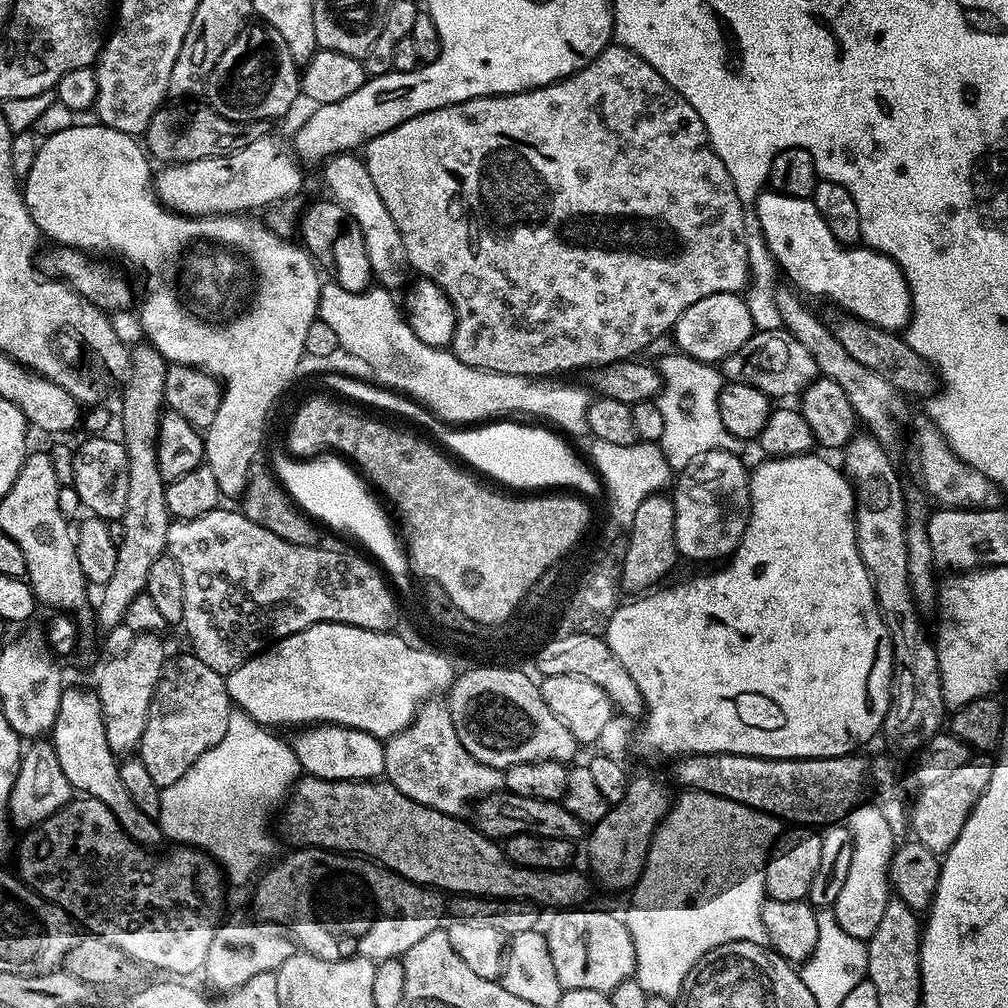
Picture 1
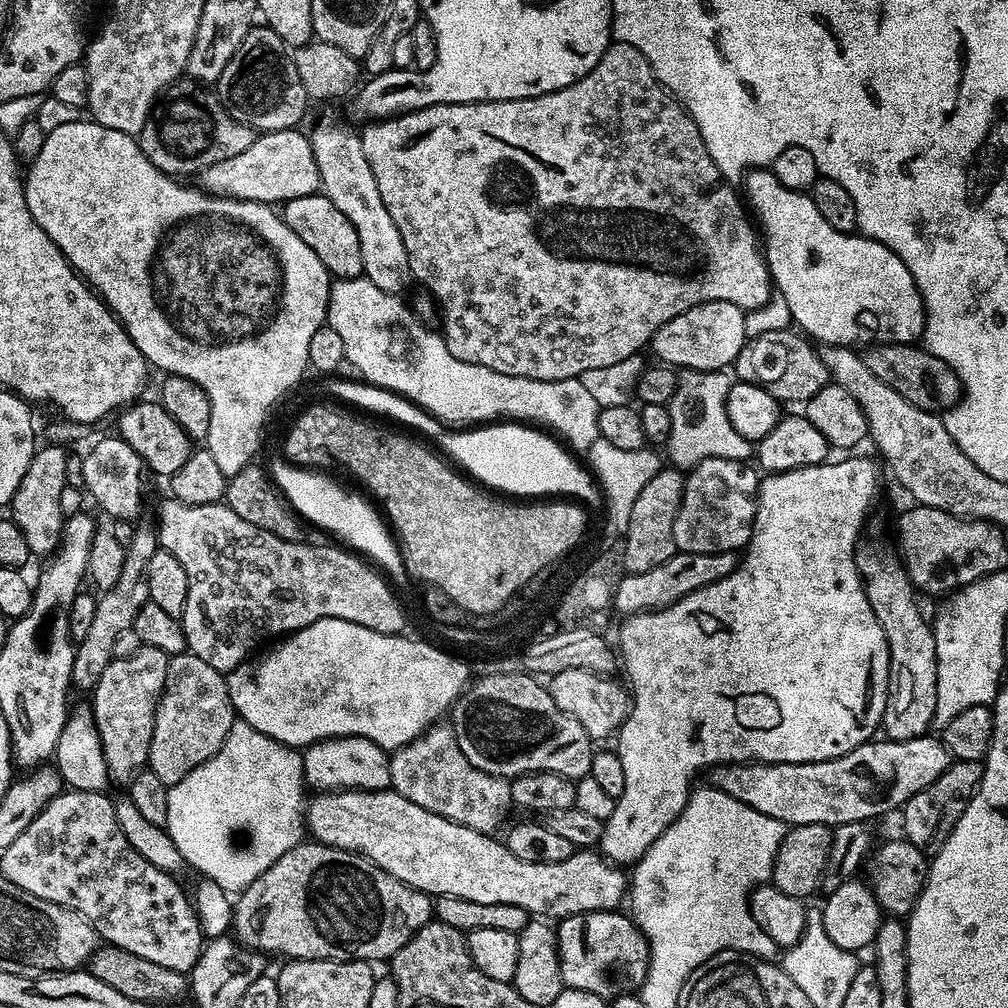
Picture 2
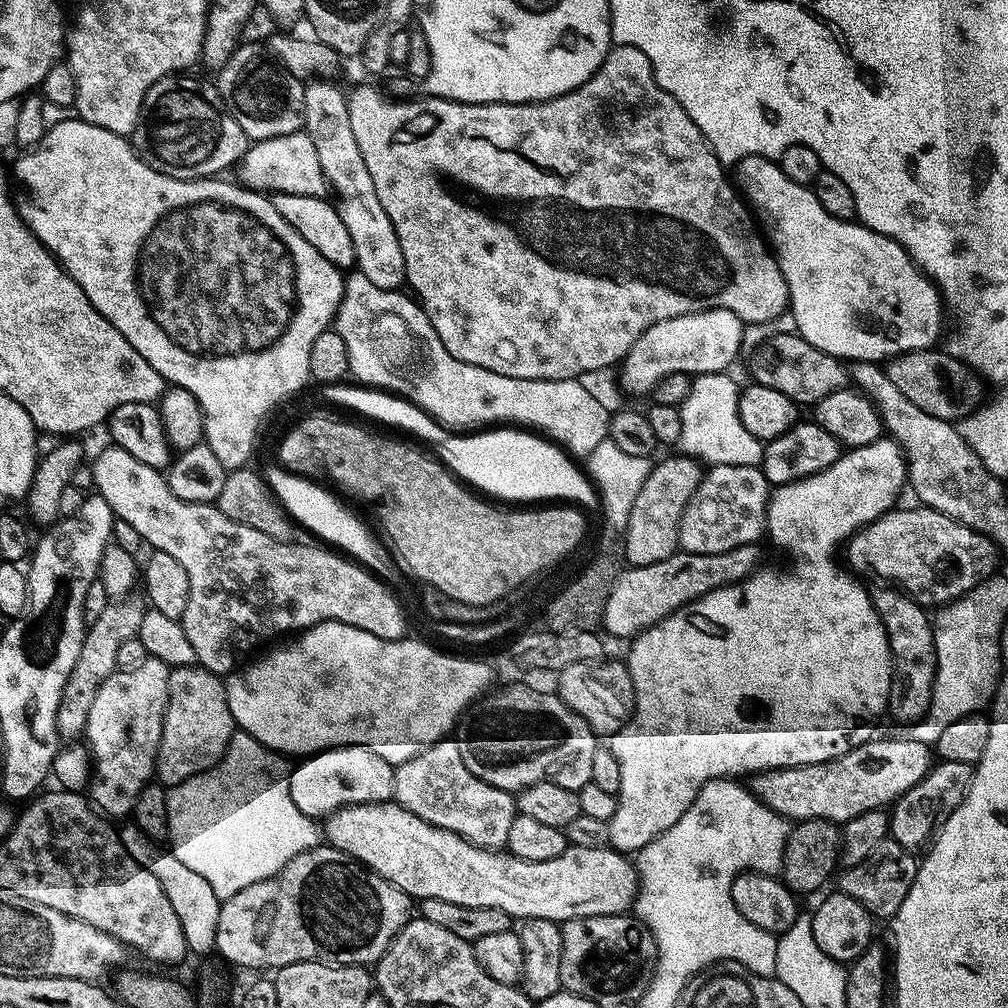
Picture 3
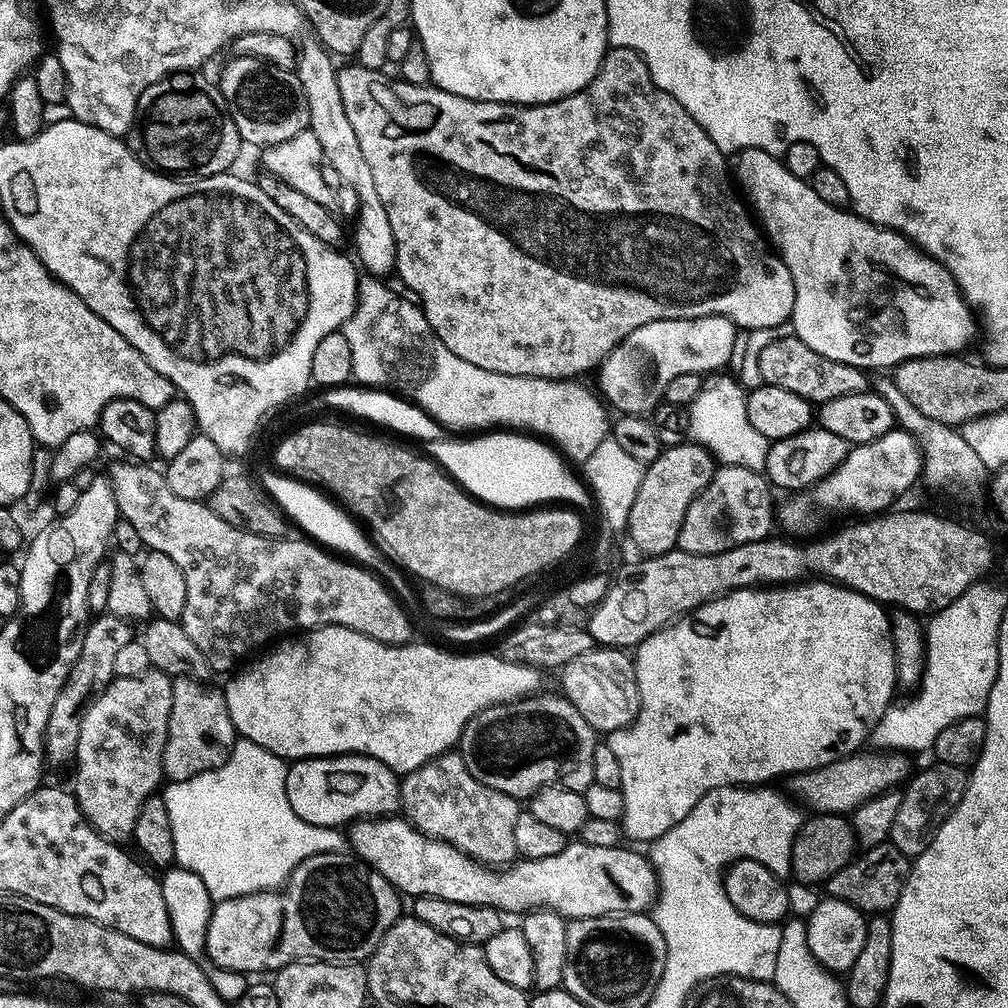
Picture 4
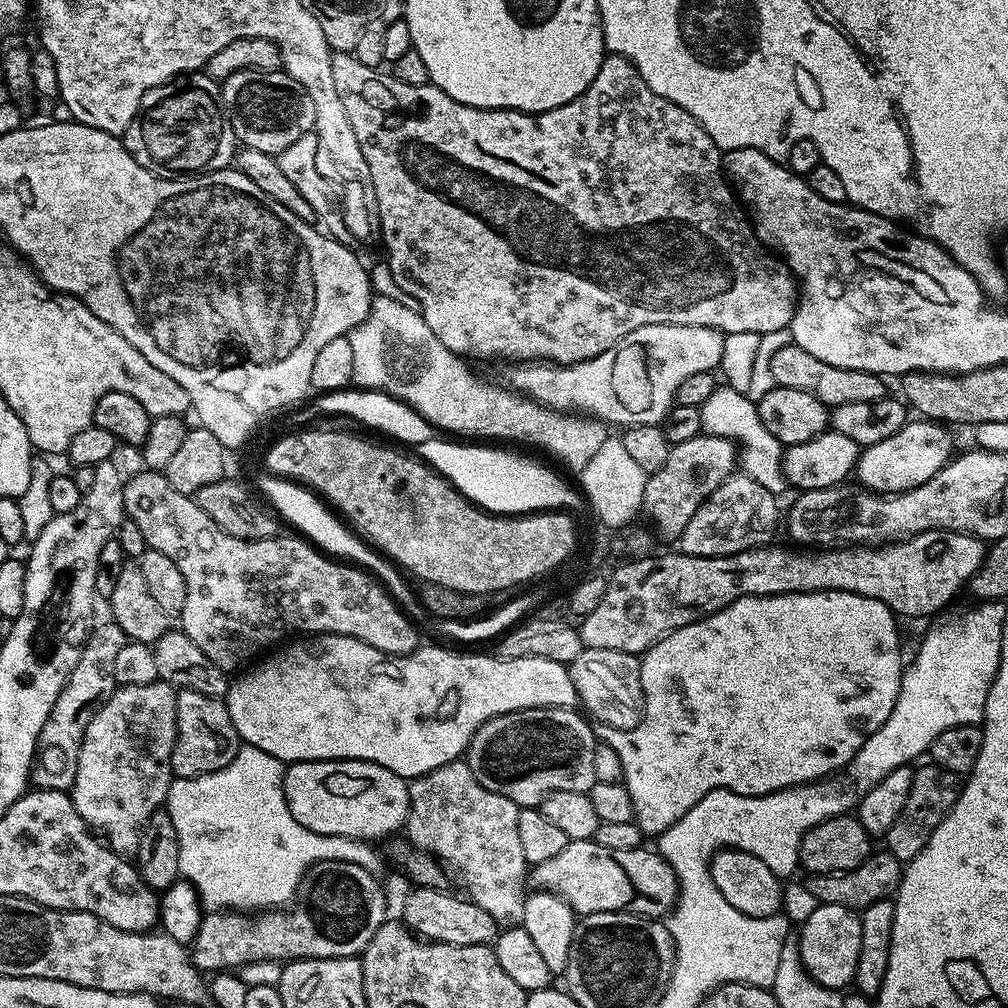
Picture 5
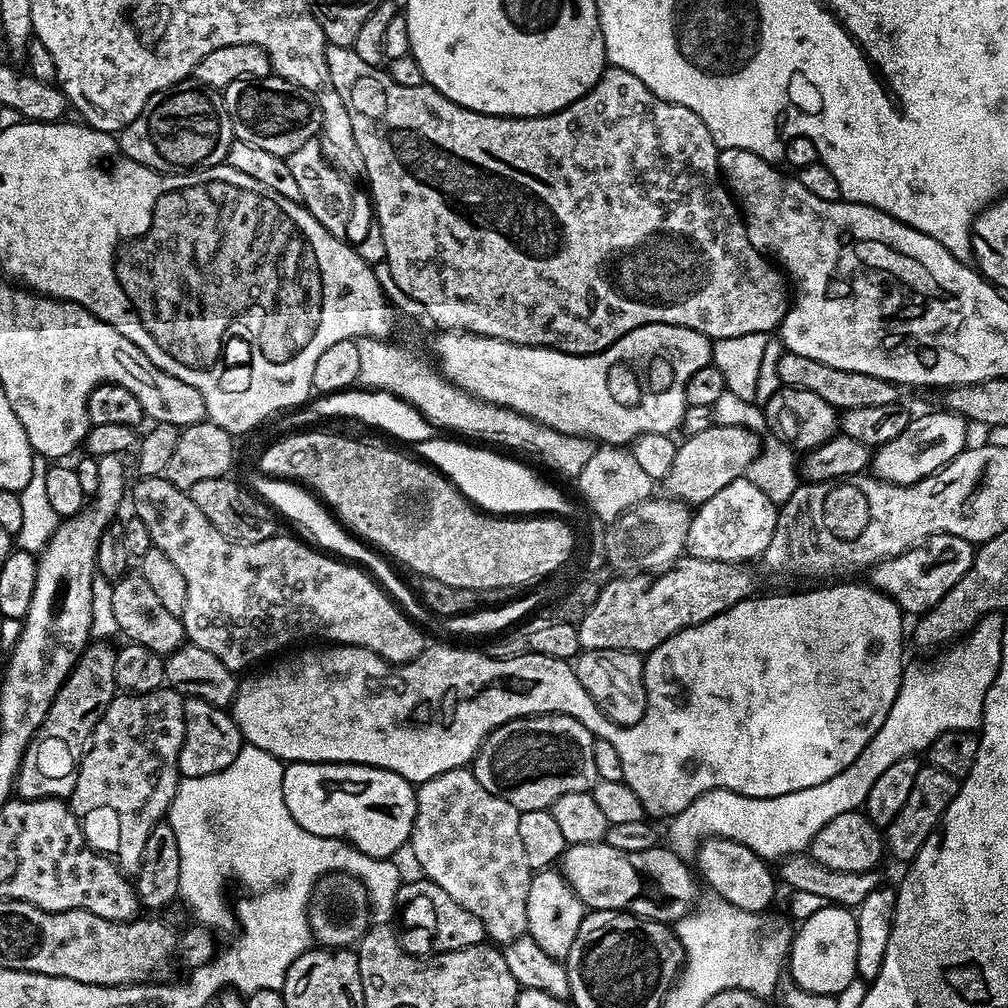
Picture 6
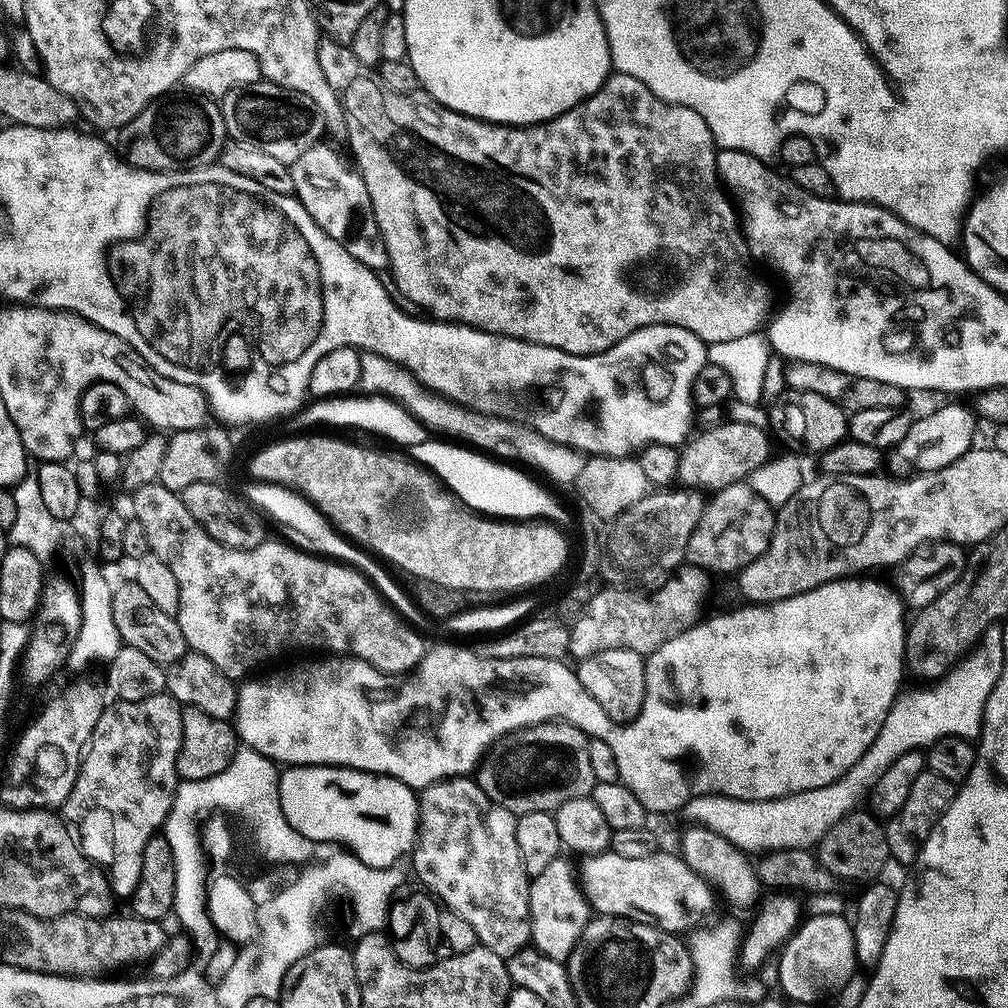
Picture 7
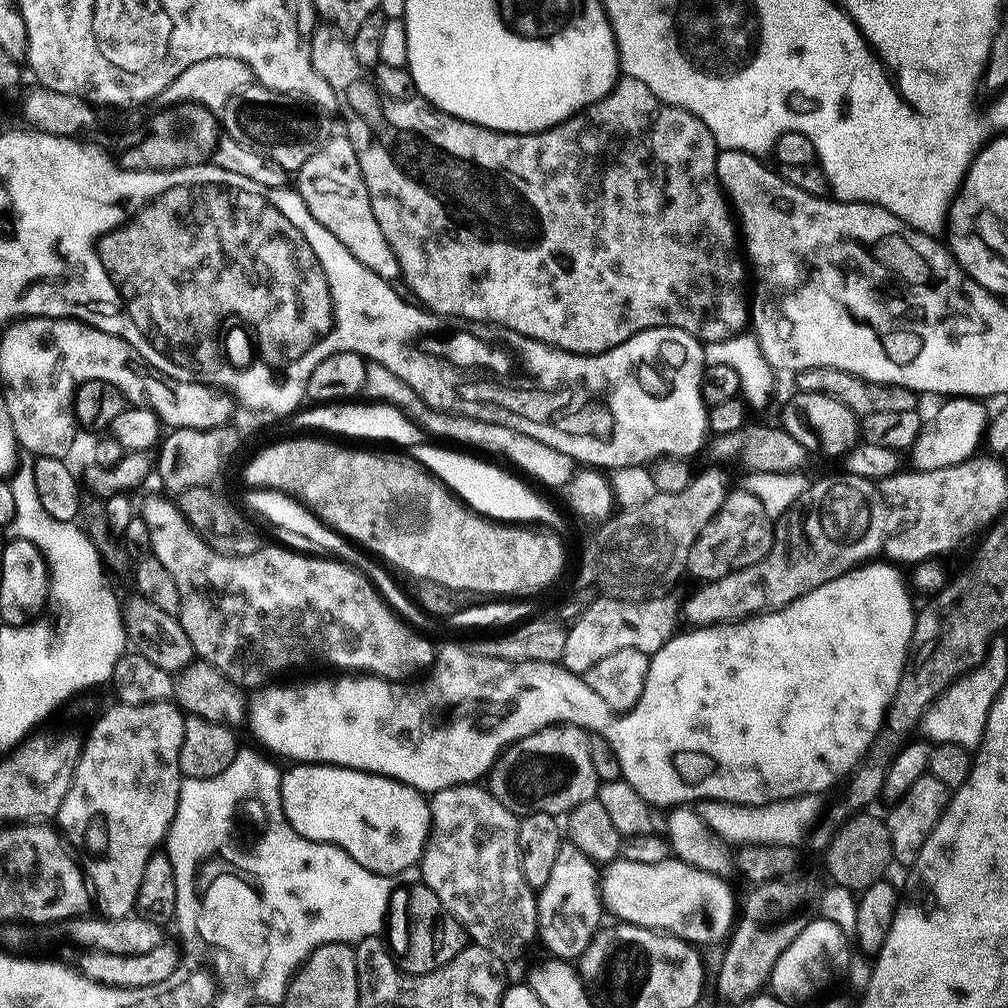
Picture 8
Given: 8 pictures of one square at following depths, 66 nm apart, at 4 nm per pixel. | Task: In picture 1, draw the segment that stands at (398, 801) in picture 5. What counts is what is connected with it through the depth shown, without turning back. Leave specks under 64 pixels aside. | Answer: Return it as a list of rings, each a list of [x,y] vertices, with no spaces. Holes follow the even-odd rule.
[[[340,724],[305,727],[291,741],[301,769],[323,780],[375,780],[384,776],[384,745],[381,737],[362,730],[343,728]]]

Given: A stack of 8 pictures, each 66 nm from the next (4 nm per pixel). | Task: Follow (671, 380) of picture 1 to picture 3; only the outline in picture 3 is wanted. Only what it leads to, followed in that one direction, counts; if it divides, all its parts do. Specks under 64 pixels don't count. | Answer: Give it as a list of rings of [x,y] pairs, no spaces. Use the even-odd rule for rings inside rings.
[[[725,371],[701,372],[690,386],[690,392],[678,405],[682,420],[679,451],[700,461],[701,465],[746,466],[749,458],[760,458],[764,454],[764,444],[738,418],[738,398],[740,388],[736,387]]]

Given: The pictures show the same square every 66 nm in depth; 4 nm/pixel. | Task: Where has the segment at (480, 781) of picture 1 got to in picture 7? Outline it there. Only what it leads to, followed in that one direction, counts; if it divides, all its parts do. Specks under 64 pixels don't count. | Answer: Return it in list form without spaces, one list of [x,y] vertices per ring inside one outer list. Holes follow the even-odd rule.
[[[449,778],[440,780],[436,784],[430,785],[419,793],[418,803],[420,806],[420,827],[416,837],[416,846],[410,853],[410,861],[412,860],[412,868],[416,871],[416,876],[421,880],[423,887],[427,889],[431,895],[435,896],[445,908],[448,908],[454,914],[458,914],[469,928],[474,930],[477,941],[483,947],[494,950],[494,954],[502,957],[513,956],[518,950],[529,947],[532,939],[532,920],[528,916],[530,910],[530,902],[528,901],[528,886],[530,877],[526,874],[526,870],[522,866],[522,858],[518,854],[518,838],[516,837],[516,817],[512,815],[510,810],[506,810],[502,806],[498,806],[498,802],[494,802],[488,795],[480,789],[480,785],[472,778]]]

